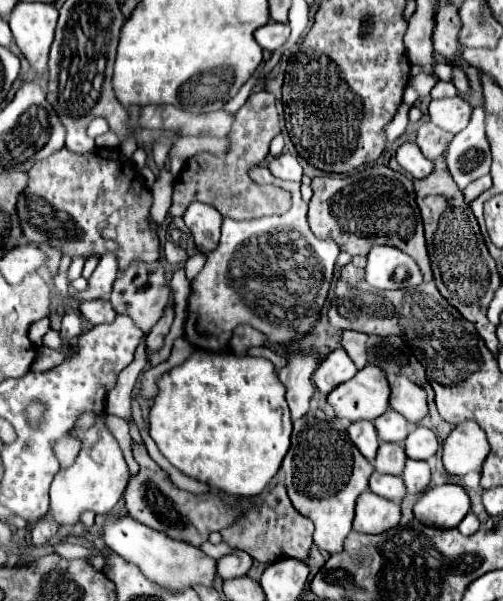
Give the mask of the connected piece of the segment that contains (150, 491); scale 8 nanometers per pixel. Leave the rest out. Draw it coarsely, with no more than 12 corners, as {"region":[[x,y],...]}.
{"region":[[133,443],[125,487],[133,519],[199,547],[231,525],[211,493],[187,493]]}

